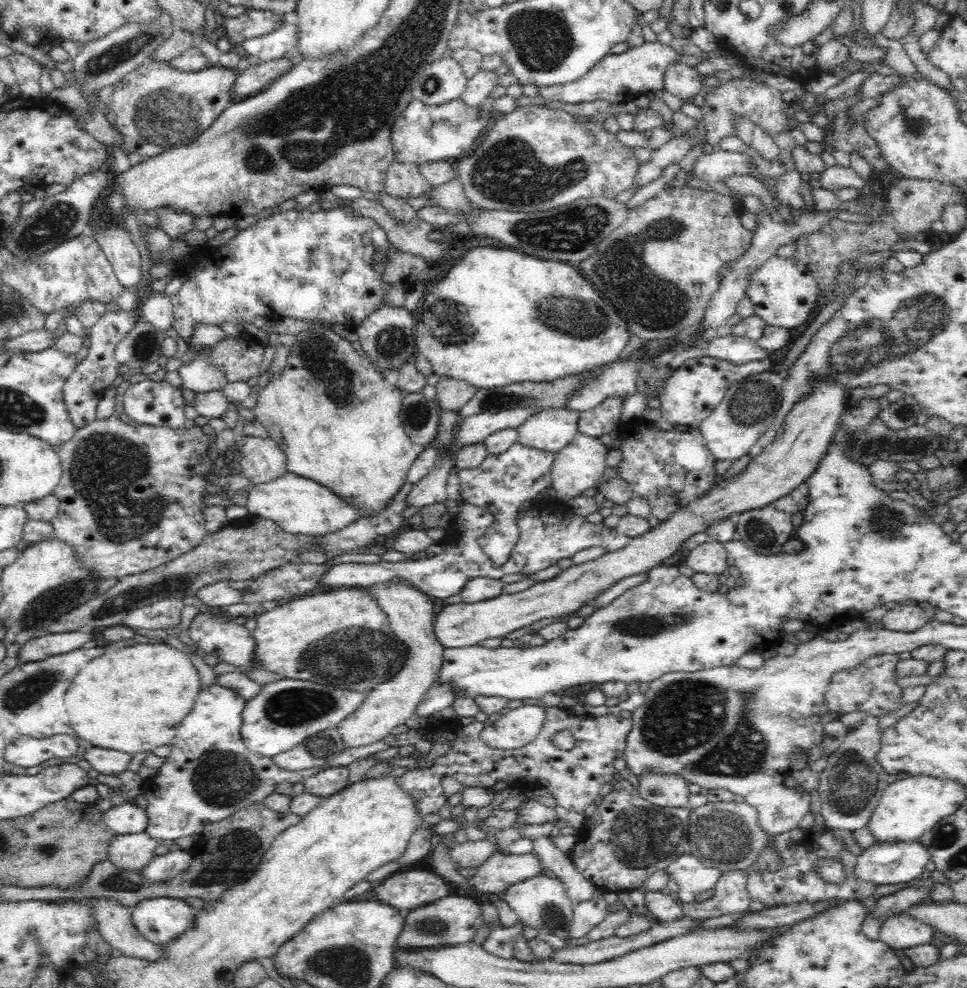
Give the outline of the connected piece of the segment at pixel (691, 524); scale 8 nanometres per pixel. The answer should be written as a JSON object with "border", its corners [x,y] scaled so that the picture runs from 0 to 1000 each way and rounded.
{"border":[[[845,384],[840,387],[840,398],[827,403],[813,421],[802,443],[781,462],[770,474],[757,484],[741,489],[726,503],[718,505],[713,511],[692,522],[681,531],[662,543],[655,544],[650,550],[635,559],[627,558],[623,563],[590,572],[581,576],[570,586],[556,588],[551,593],[531,601],[517,601],[513,605],[490,609],[480,608],[462,611],[456,619],[449,622],[448,640],[459,656],[476,656],[494,653],[504,646],[521,645],[533,638],[550,633],[569,623],[585,623],[604,613],[604,609],[616,605],[623,597],[635,591],[639,585],[654,581],[671,579],[672,575],[683,572],[685,567],[697,562],[707,547],[716,540],[729,536],[743,526],[761,522],[763,518],[788,514],[816,500],[844,477],[846,468],[854,460],[858,445],[866,435],[868,424],[876,411],[877,393],[858,384]]]}

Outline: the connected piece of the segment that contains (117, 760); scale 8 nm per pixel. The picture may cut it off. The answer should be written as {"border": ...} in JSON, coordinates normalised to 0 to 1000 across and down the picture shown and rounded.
{"border":[[[94,755],[86,765],[82,766],[91,769],[95,777],[97,777],[99,781],[102,781],[102,783],[121,785],[125,781],[134,778],[137,765],[138,763],[132,763],[125,759]]]}

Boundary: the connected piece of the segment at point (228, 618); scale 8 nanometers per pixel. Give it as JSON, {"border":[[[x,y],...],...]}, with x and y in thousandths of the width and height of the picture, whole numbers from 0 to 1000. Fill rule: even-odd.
{"border":[[[209,614],[208,618],[199,628],[194,642],[210,660],[224,664],[229,670],[237,670],[250,676],[250,678],[264,678],[263,671],[263,646],[261,641],[250,632],[244,632],[242,626],[232,617],[220,617],[219,615]]]}

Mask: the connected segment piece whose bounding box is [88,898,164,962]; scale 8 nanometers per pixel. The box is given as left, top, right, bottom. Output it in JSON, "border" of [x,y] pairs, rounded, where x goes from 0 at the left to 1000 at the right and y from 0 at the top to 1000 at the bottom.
{"border":[[[108,909],[91,910],[91,914],[95,918],[100,941],[119,965],[152,974],[163,974],[170,970],[169,956],[151,951],[141,941],[135,919]]]}

